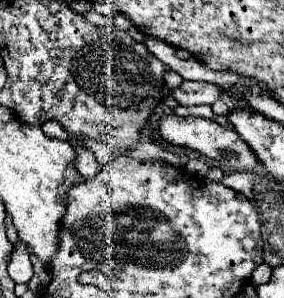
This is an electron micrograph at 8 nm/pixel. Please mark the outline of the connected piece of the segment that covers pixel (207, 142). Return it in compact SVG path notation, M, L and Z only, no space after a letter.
M167 115L159 123L159 133L169 143L183 145L183 147L189 147L189 149L199 151L201 155L205 155L209 159L217 159L217 165L225 173L233 173L233 171L253 171L253 167L257 165L257 157L253 155L253 151L249 149L249 145L245 145L245 141L241 141L241 137L235 131L231 131L227 127L221 127L213 119Z

